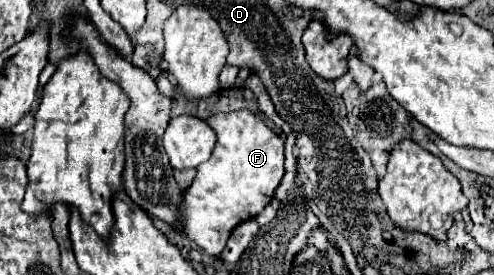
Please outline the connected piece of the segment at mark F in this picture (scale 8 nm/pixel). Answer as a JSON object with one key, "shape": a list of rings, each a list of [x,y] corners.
{"shape":[[[248,109],[232,113],[214,113],[206,119],[206,123],[210,123],[210,127],[216,131],[218,141],[212,151],[212,157],[206,163],[198,165],[198,173],[190,189],[186,189],[184,193],[184,199],[180,203],[178,225],[182,233],[188,239],[192,239],[204,253],[218,257],[226,247],[226,241],[234,231],[234,227],[238,227],[248,219],[254,219],[274,199],[274,191],[284,175],[284,141],[272,129],[268,129],[260,117],[252,115]]]}

